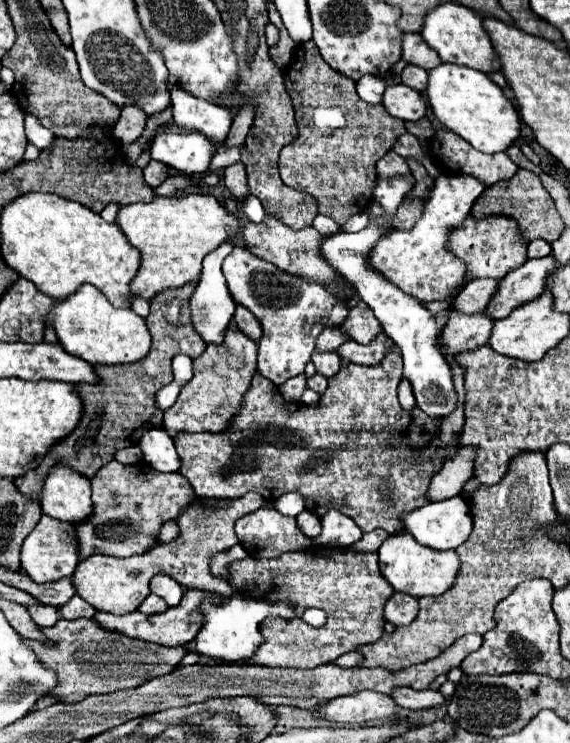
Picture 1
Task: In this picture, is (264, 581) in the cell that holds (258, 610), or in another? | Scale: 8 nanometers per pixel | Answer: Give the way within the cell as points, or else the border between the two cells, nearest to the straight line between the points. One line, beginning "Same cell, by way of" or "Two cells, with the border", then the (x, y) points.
Two cells, with the border (288, 602), (288, 600), (282, 600), (276, 603), (269, 603), (263, 600), (256, 600), (250, 598), (247, 594)

